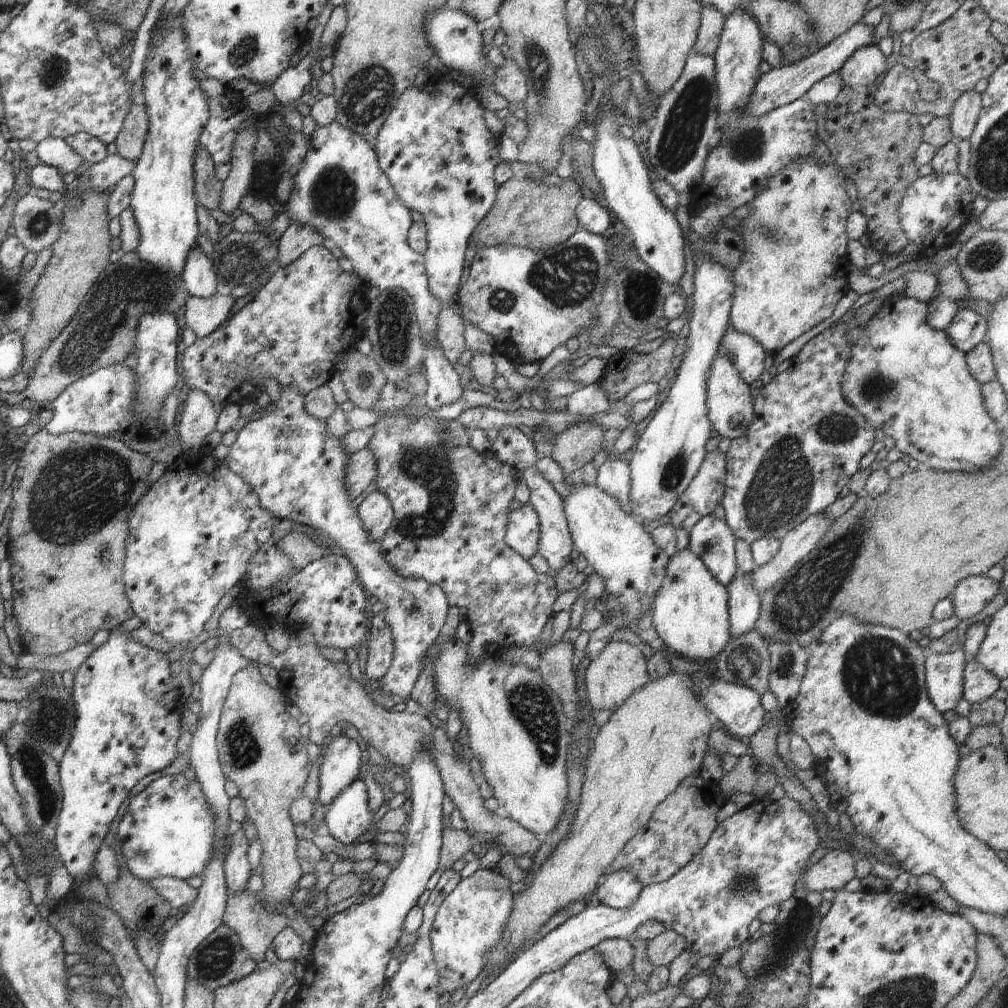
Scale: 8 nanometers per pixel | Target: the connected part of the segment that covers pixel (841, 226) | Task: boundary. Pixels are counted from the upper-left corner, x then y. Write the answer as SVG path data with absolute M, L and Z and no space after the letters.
M802 156L802 158L796 158L792 160L790 164L786 164L782 170L778 170L772 178L768 178L768 184L766 188L756 194L756 198L751 202L748 202L749 214L746 218L742 219L743 225L737 228L742 242L744 242L744 256L742 256L742 262L740 266L736 266L736 270L732 274L732 284L734 284L734 294L732 294L732 307L730 312L730 326L742 332L742 334L750 334L764 351L773 353L774 355L779 353L782 348L794 342L796 338L800 338L802 334L808 332L811 328L820 325L826 319L830 319L838 302L849 293L849 264L850 261L847 257L847 245L848 238L846 233L846 222L848 216L851 216L852 212L852 200L850 200L847 194L846 185L848 178L848 172L846 168L840 166L838 162L828 162L828 164L820 164L814 156Z

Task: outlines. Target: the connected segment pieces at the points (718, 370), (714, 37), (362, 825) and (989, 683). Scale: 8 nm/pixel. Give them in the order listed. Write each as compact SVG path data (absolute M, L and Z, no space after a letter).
M717 353L707 377L707 416L712 429L718 432L719 437L732 441L746 434L754 418L755 398L752 397L750 389L740 378L733 358L728 354Z
M712 6L700 10L700 27L693 50L713 56L719 46L719 39L724 27L725 17Z
M358 779L330 802L325 813L325 830L342 845L353 845L369 837L374 824L366 784Z
M966 656L963 678L963 699L970 705L978 704L978 702L982 702L986 698L991 698L1000 688L1001 680L970 656Z

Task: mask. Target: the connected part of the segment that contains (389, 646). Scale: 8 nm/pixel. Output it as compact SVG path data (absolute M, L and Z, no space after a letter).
M370 614L370 629L368 630L368 662L366 664L365 680L376 680L388 671L394 653L394 640L388 624L381 615Z

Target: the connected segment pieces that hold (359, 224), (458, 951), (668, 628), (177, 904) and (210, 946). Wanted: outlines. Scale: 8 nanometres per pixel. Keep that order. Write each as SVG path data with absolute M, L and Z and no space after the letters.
M336 121L328 126L317 126L312 132L310 150L294 178L294 188L286 205L291 221L313 227L324 238L328 238L345 258L348 258L360 280L364 280L368 286L379 288L381 292L391 287L399 287L412 298L424 347L428 346L428 338L437 338L436 318L442 306L428 290L425 257L411 250L407 242L407 234L412 226L411 211L396 195L386 174L378 165L375 151L366 140L354 134L352 130L346 130Z
M478 870L469 878L462 879L458 886L446 896L446 900L440 904L429 933L431 951L436 966L438 966L438 974L440 974L440 988L438 988L440 995L444 992L452 994L462 986L468 987L485 970L486 962L488 962L488 952L502 938L504 924L506 924L506 920L510 918L510 912L512 912L514 896L510 890L510 885L508 878L504 878L494 870Z
M678 550L668 557L660 590L652 602L652 621L664 647L694 662L714 662L730 641L729 595L692 550Z
M170 876L148 880L148 884L171 905L173 911L190 908L198 896L198 891L186 881Z
M223 923L190 954L185 972L186 980L198 980L198 984L202 984L204 988L214 993L214 990L219 987L230 985L249 976L255 969L252 958L240 946L238 936Z

